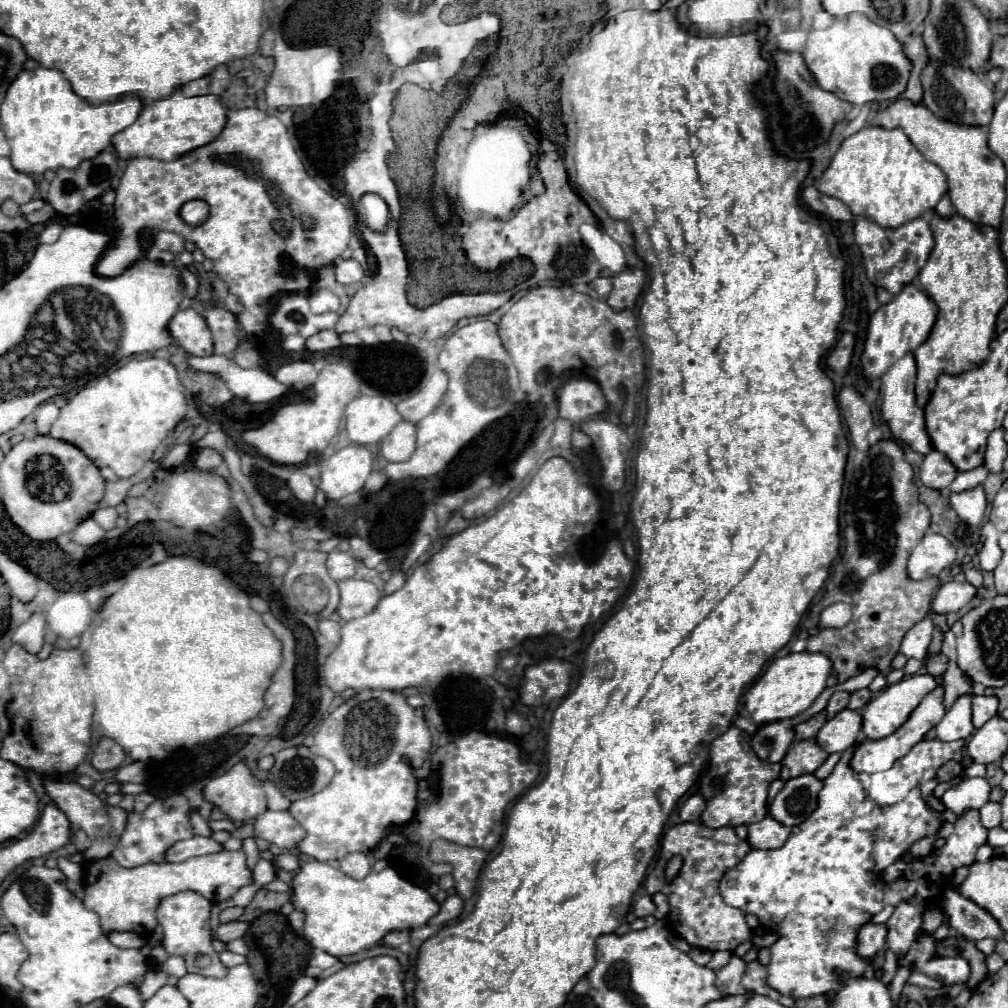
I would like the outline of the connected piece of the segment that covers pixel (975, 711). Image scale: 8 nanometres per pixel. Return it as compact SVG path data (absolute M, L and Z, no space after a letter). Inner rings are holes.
M974 696L972 698L972 722L980 728L986 720L990 720L998 712L998 698L996 696Z

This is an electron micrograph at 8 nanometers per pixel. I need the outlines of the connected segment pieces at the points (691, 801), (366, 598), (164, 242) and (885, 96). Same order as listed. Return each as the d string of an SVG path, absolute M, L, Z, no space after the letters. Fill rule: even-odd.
M694 794L694 796L690 796L690 798L684 802L684 806L680 808L680 818L682 818L684 822L698 822L698 820L700 820L700 814L704 812L704 806L706 806L704 798L702 798L700 794Z
M348 578L348 580L342 580L338 586L340 586L340 600L344 600L344 608L338 608L338 614L342 620L362 618L364 614L372 612L382 598L380 590L366 580ZM342 588L344 588L344 594L342 594Z
M162 230L162 232L158 232L158 234L154 236L154 244L156 244L160 250L168 250L168 252L174 252L174 254L178 254L178 252L184 250L184 238L182 238L180 234L166 232L166 230Z
M850 14L838 18L830 28L824 30L812 30L804 46L804 60L808 70L824 90L836 94L840 100L846 100L850 104L896 100L906 90L912 72L912 60L904 54L900 40L886 26L880 26L870 18L864 18L862 14Z

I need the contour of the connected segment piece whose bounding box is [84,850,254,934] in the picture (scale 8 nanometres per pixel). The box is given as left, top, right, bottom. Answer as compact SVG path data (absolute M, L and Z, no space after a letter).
M222 850L208 856L196 856L180 864L148 862L134 868L124 868L112 858L96 860L86 866L86 898L84 906L100 916L104 932L136 932L148 934L156 928L156 910L166 896L192 890L210 902L224 902L232 898L242 886L252 884L252 870L246 866L242 850Z

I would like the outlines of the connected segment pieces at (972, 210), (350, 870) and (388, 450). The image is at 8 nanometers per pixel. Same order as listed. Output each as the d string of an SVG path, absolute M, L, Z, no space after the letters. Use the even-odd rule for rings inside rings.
M904 98L892 102L886 110L880 110L872 124L884 128L900 126L912 140L912 144L924 154L924 158L940 166L948 176L948 196L954 204L954 210L976 226L992 226L998 230L1006 200L1006 174L1000 158L996 158L996 154L992 154L992 150L988 148L986 132L982 128L940 120L924 104L914 106Z
M356 852L356 854L348 854L348 856L344 856L340 862L338 862L338 866L340 866L340 870L344 872L344 874L348 874L348 876L352 876L352 878L364 878L364 876L368 876L370 872L372 872L372 862L370 862L370 858L366 856L366 854L362 854L362 852Z
M400 422L386 440L380 442L380 456L386 462L404 462L416 448L416 422Z

